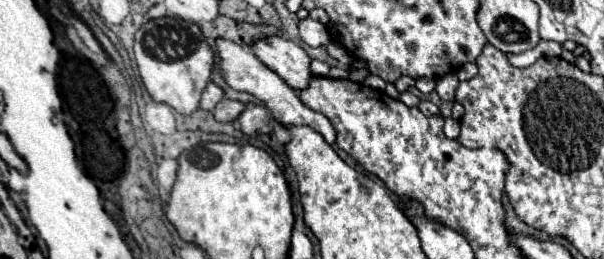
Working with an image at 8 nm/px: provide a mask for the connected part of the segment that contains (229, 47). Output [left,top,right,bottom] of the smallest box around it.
[215,37,335,143]

